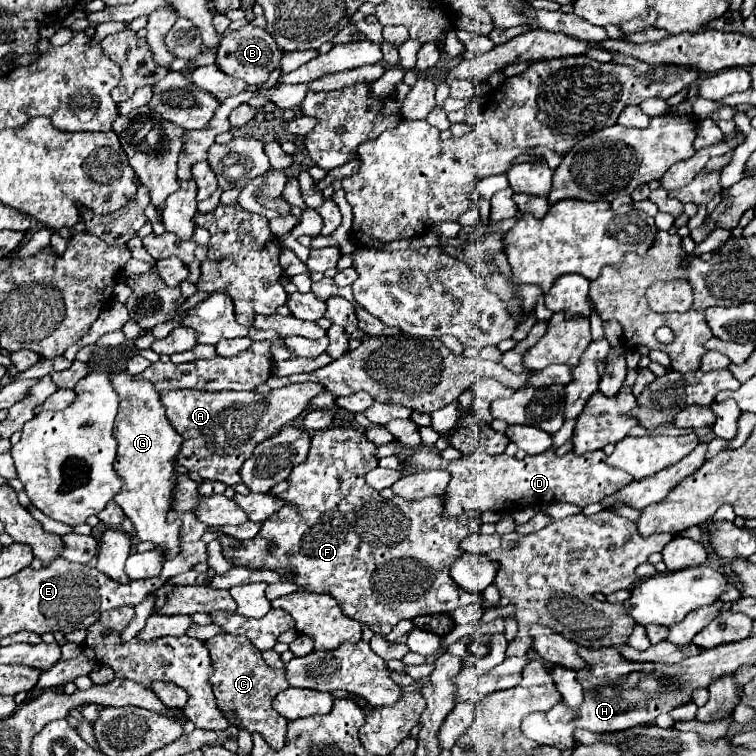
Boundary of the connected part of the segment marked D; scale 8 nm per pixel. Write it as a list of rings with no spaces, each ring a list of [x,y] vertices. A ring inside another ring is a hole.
[[[429,446],[409,448],[405,456],[407,470],[423,472],[423,470],[447,470],[451,472],[451,482],[445,492],[445,516],[459,516],[469,510],[493,510],[493,512],[513,512],[517,508],[525,508],[531,504],[555,504],[569,502],[581,508],[601,502],[603,498],[619,492],[633,478],[619,470],[607,466],[607,454],[603,450],[587,452],[577,456],[573,452],[565,456],[557,456],[553,448],[547,448],[541,454],[525,456],[517,460],[507,454],[471,454],[461,460],[445,460],[441,454],[431,450]]]

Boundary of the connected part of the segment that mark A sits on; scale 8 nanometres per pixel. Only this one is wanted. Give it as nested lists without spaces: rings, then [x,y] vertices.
[[[317,382],[289,384],[263,394],[255,404],[249,406],[249,392],[203,392],[185,388],[163,392],[161,402],[167,408],[167,418],[171,420],[173,428],[185,438],[181,450],[177,452],[177,462],[187,470],[197,472],[205,480],[217,480],[233,486],[241,482],[239,470],[253,454],[255,446],[299,418],[309,400],[321,392],[323,388]]]

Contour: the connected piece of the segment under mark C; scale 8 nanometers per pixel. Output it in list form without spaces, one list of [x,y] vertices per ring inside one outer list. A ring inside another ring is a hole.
[[[217,634],[211,640],[205,642],[209,656],[211,656],[211,686],[213,694],[217,698],[217,706],[223,714],[233,712],[235,714],[235,724],[249,734],[261,734],[263,740],[271,748],[281,748],[285,742],[285,732],[287,732],[287,720],[279,716],[271,702],[273,698],[289,688],[287,676],[283,670],[271,668],[262,658],[262,654],[257,650],[247,636],[233,636],[233,634]]]

